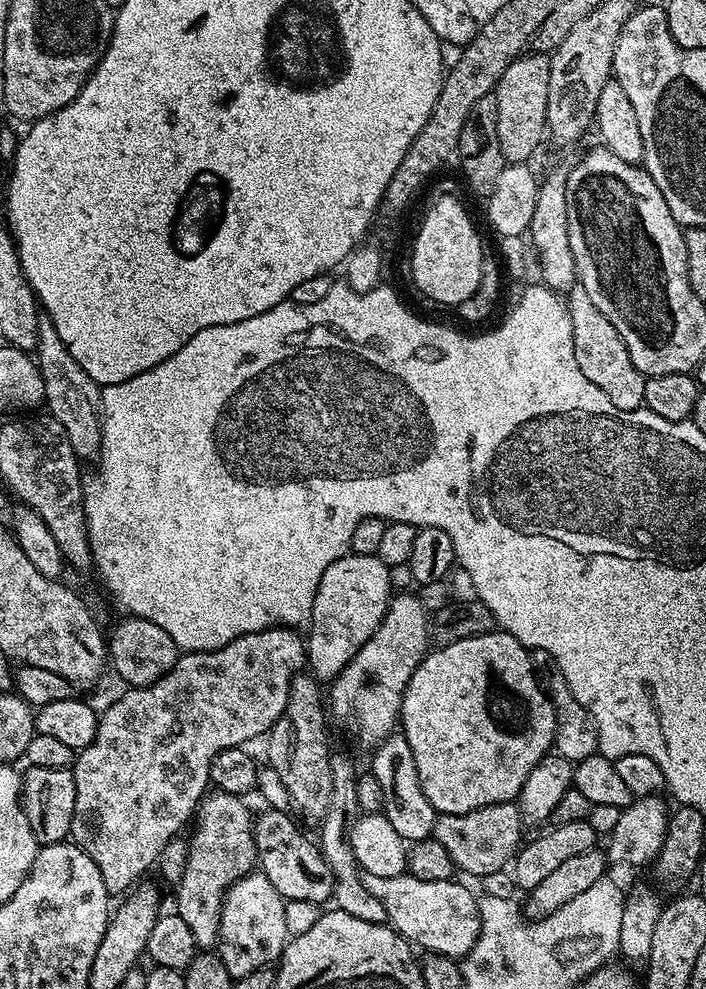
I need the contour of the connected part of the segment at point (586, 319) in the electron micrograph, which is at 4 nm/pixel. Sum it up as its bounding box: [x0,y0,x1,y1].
[566,286,644,412]

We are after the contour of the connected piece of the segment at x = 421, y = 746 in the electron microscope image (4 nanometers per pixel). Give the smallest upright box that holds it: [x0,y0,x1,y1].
[398,630,556,814]

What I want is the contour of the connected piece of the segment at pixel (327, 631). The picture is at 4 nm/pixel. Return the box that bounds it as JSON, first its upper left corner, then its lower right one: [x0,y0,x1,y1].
[306,551,394,682]

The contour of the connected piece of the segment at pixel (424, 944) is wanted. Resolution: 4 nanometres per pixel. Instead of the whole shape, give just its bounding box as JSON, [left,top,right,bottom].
[360,872,480,958]

